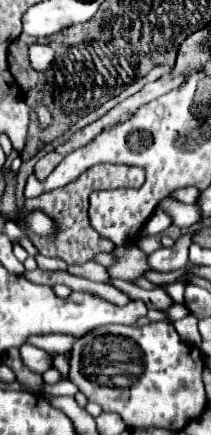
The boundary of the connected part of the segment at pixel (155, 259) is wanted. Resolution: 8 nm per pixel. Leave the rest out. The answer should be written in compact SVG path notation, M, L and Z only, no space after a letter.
M183 235L179 241L175 241L173 247L163 247L155 253L149 255L149 267L153 271L159 271L159 273L169 273L169 271L177 271L177 269L183 269L187 265L187 249L191 245L191 235Z

